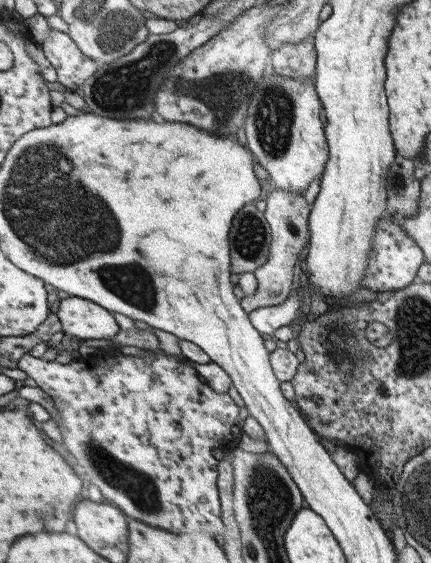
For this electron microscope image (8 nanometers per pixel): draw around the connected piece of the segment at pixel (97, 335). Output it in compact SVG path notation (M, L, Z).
M69 296L60 301L56 316L64 334L81 341L110 339L119 332L113 314L95 301Z

